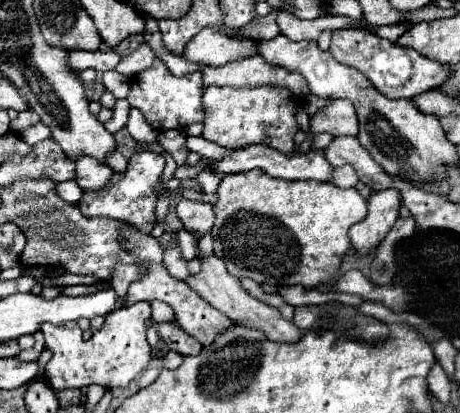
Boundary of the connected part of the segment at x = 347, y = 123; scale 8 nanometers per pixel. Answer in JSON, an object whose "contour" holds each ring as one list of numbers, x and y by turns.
{"contour":[[332,99,328,105,316,111,312,117,312,133,328,131,332,135,356,135,358,133,358,119,348,99]]}

